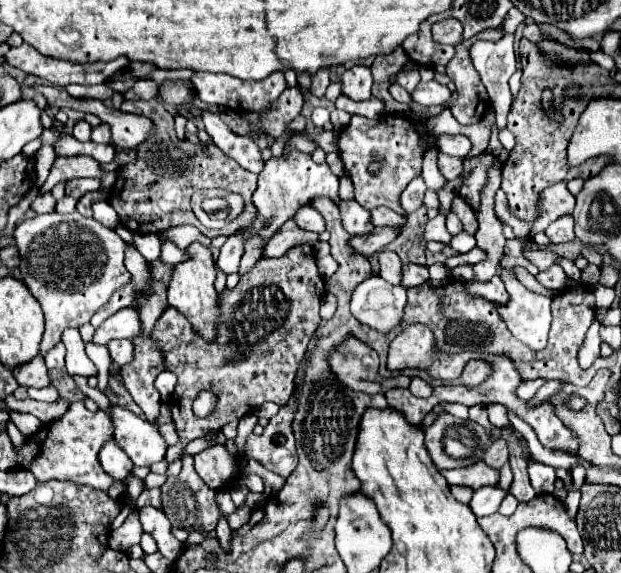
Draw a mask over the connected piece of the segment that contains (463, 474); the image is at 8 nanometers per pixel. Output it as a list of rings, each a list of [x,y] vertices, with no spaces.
[[[479,461],[471,467],[463,467],[463,469],[441,471],[441,475],[447,479],[449,485],[465,485],[471,489],[479,489],[483,485],[497,485],[499,483],[499,469],[489,467],[483,461]]]

